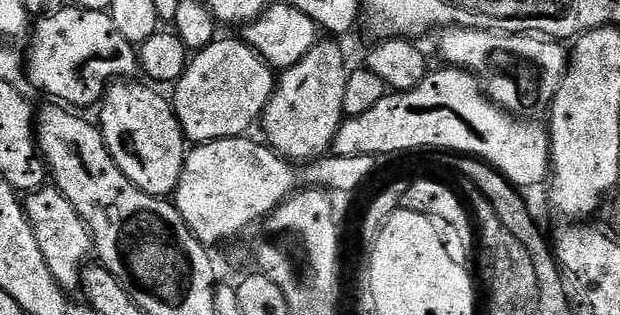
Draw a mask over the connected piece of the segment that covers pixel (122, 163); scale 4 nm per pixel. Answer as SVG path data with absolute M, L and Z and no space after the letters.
M114 82L109 85L106 89L106 95L102 97L100 101L100 109L102 108L102 113L99 114L97 123L100 125L102 130L102 137L106 143L106 149L111 158L116 162L116 166L124 174L124 178L128 178L128 182L132 182L138 189L144 194L149 196L157 196L159 198L170 198L173 197L176 190L177 184L180 182L182 167L185 166L186 157L188 153L188 141L182 134L182 127L178 124L177 118L174 116L174 110L169 99L166 100L161 96L158 91L155 90L149 83L141 82L142 84L130 84L134 82Z

